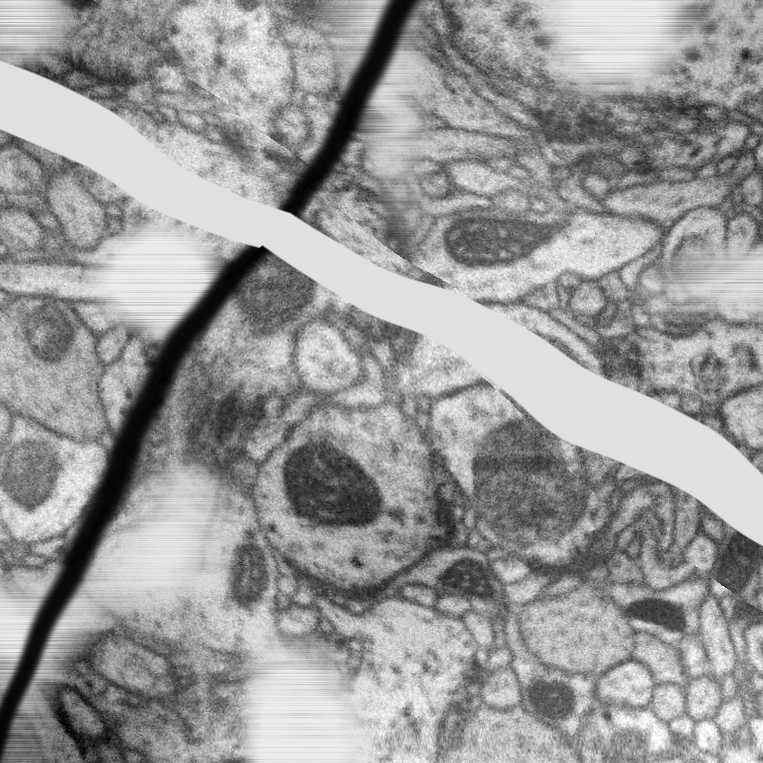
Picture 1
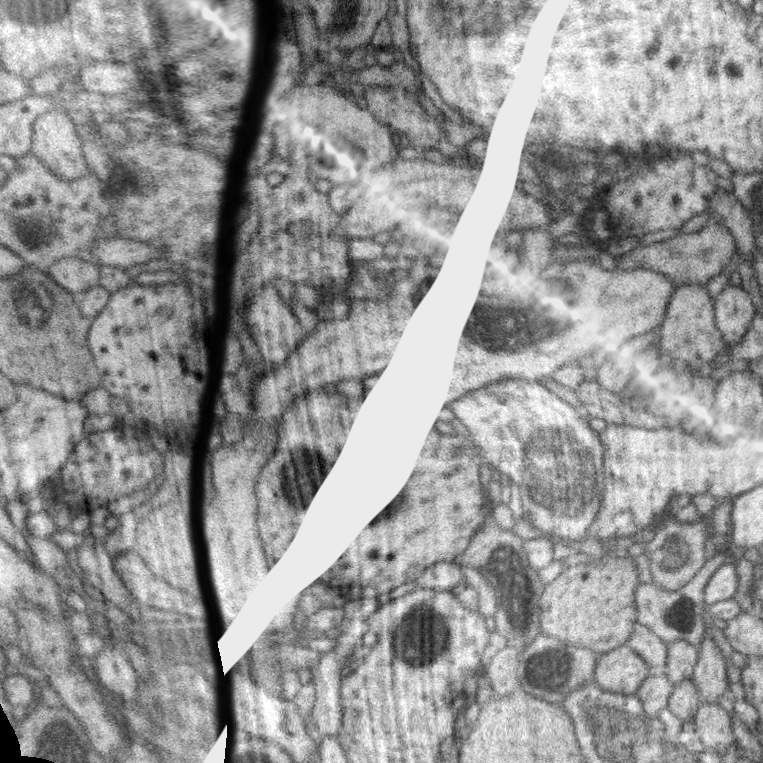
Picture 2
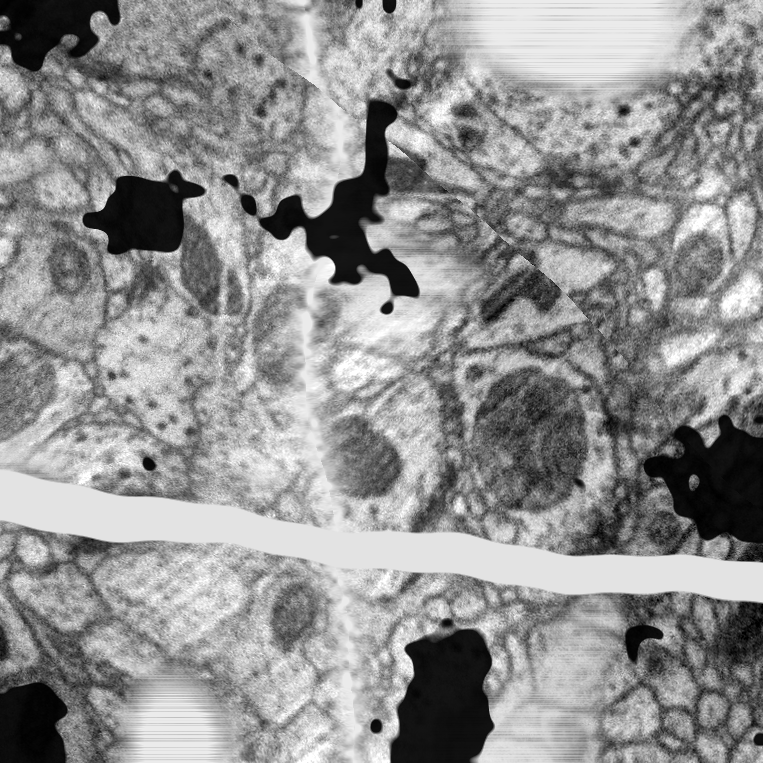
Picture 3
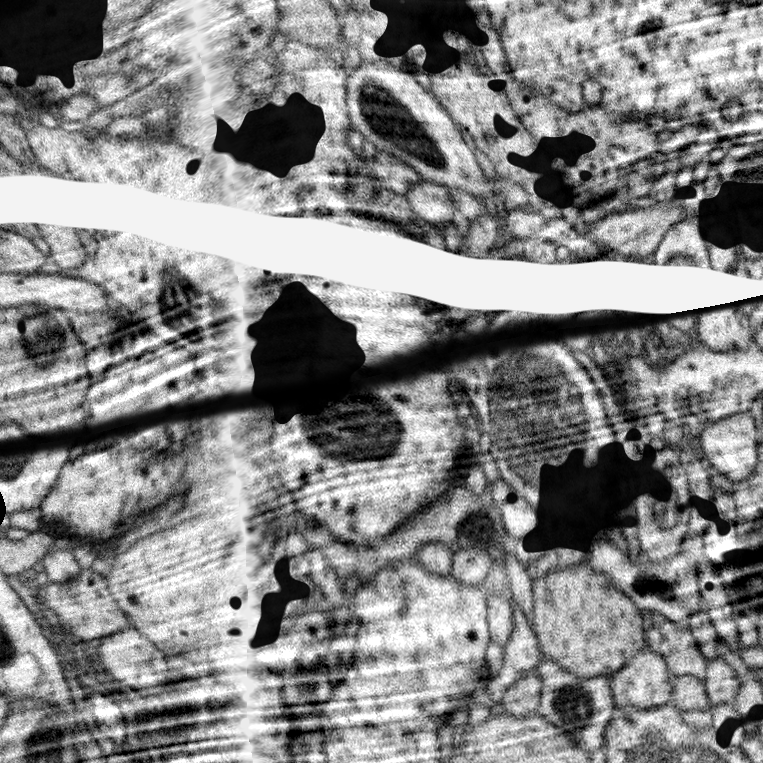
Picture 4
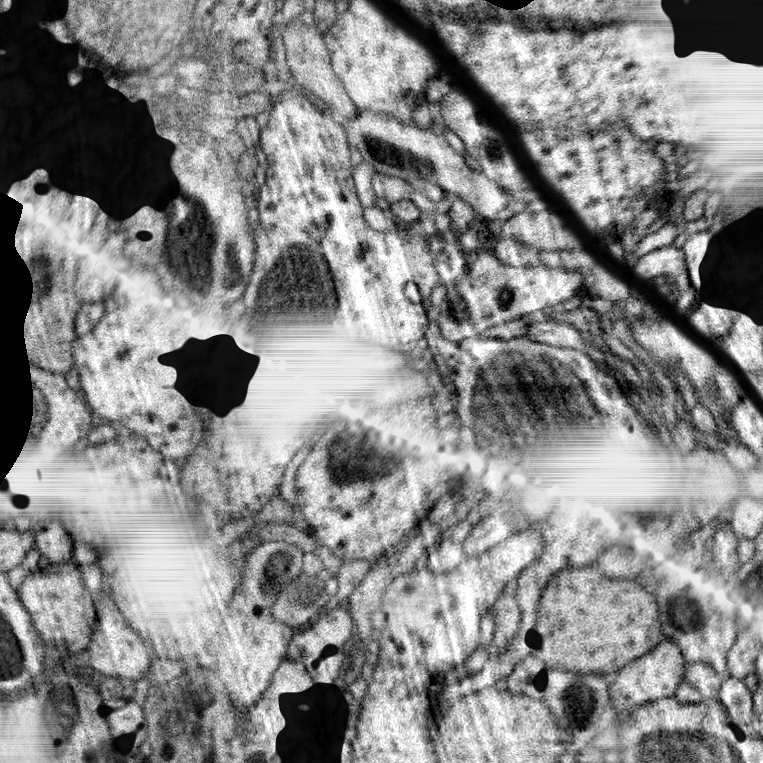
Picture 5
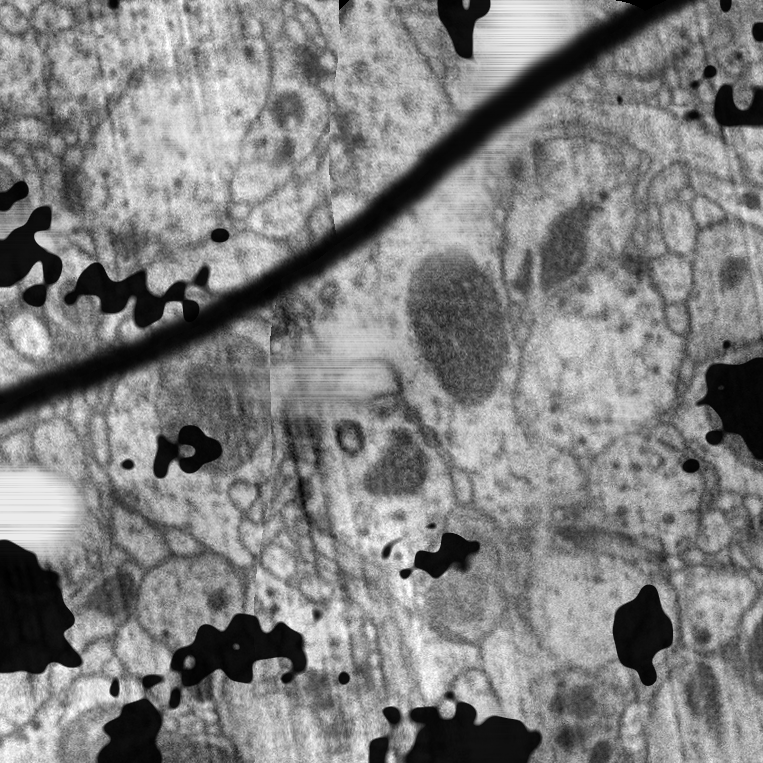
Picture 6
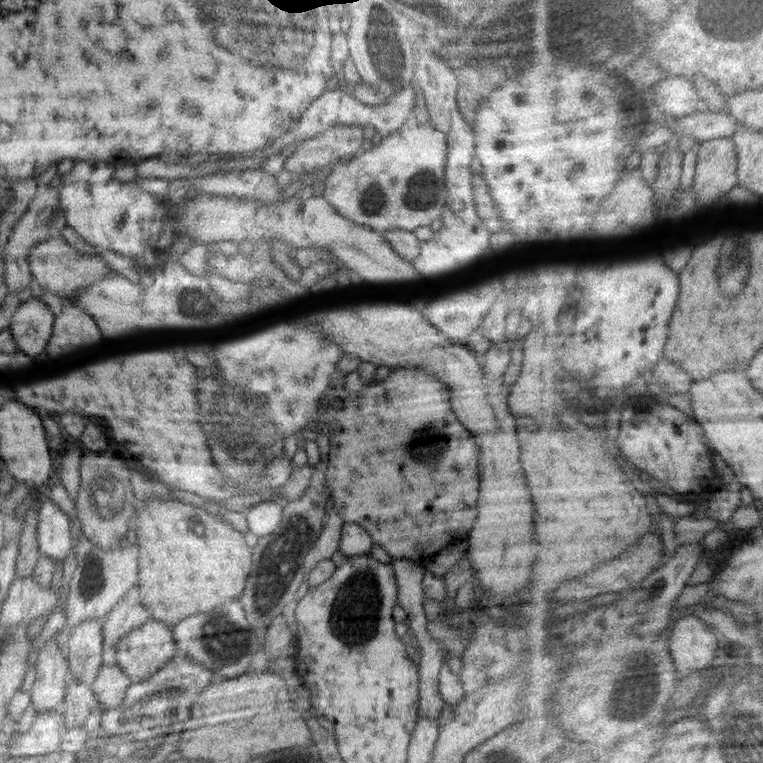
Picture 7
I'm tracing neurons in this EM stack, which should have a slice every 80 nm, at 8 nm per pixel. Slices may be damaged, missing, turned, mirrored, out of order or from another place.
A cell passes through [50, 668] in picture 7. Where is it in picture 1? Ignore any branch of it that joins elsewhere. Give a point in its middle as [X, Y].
[720, 645]

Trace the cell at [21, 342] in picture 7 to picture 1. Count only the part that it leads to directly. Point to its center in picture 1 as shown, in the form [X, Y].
[745, 233]

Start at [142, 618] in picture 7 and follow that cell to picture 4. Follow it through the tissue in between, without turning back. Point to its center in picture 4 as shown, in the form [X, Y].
[686, 657]

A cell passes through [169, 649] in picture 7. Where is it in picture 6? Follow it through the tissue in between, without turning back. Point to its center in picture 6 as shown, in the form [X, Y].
[142, 657]

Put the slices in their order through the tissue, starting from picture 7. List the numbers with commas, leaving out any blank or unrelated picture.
7, 2, 1, 4, 3, 5, 6

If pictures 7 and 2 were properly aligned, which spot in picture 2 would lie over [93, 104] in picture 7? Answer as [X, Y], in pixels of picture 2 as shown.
[678, 105]

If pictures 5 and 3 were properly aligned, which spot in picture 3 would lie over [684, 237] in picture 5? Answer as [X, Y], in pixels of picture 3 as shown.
[726, 190]

